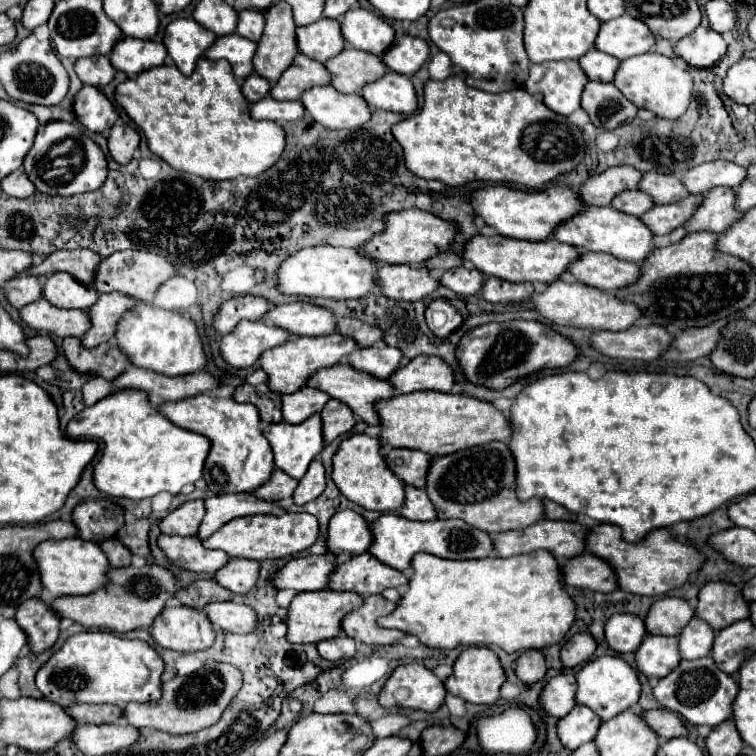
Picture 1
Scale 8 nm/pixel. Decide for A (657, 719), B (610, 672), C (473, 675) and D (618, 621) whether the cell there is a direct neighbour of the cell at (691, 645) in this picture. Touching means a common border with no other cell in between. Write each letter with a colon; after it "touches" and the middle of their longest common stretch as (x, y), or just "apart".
A: apart
B: apart
C: apart
D: apart

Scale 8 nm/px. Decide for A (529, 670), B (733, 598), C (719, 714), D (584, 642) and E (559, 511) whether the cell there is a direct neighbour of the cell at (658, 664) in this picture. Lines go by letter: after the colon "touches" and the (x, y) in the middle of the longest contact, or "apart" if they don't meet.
A: apart
B: apart
C: touches (668, 673)
D: apart
E: apart

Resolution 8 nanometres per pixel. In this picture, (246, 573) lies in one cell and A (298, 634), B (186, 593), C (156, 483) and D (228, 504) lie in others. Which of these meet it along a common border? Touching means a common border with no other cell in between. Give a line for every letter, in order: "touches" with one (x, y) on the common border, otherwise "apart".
A: apart
B: touches (224, 587)
C: apart
D: apart

